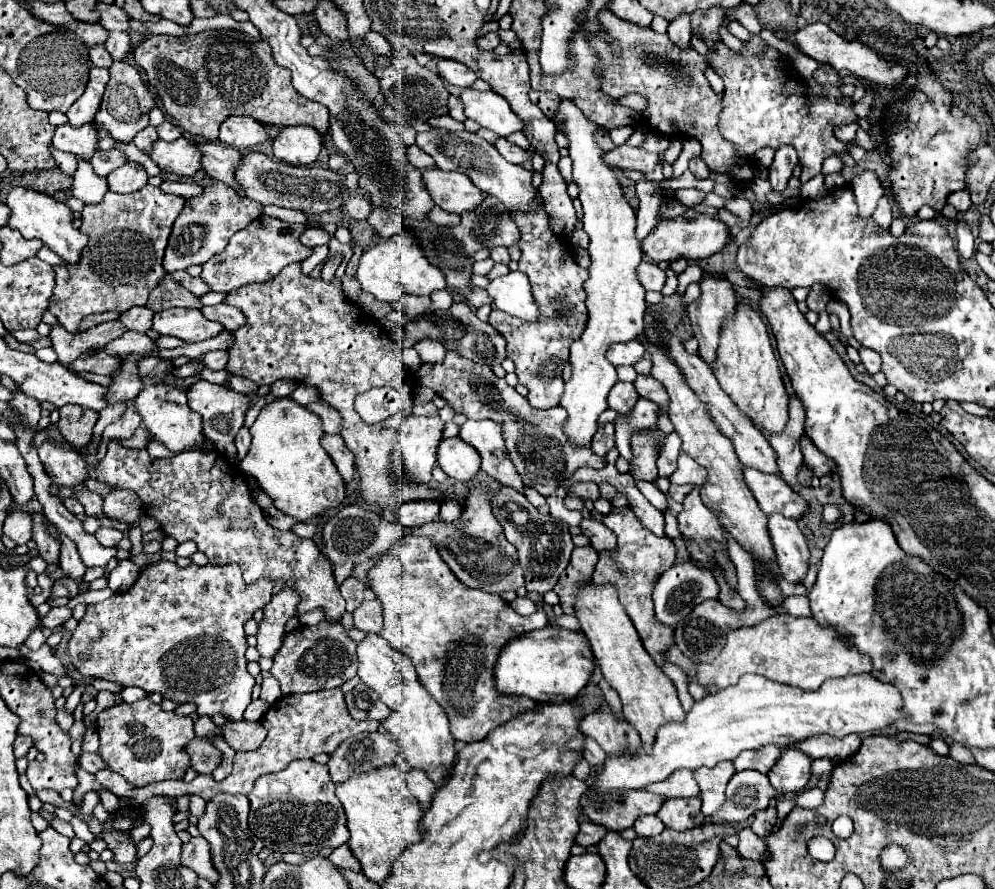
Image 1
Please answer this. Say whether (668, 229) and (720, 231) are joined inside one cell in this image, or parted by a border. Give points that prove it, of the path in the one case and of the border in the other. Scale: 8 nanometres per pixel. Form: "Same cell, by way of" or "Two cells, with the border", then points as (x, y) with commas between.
Same cell, by way of (709, 227)

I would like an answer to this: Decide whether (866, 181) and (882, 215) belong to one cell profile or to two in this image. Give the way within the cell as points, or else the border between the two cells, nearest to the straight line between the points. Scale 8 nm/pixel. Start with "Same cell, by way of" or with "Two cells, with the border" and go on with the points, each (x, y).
Two cells, with the border (873, 217), (873, 214), (875, 213), (875, 208), (877, 207), (877, 202), (879, 201), (879, 198), (881, 198), (881, 196), (884, 195)

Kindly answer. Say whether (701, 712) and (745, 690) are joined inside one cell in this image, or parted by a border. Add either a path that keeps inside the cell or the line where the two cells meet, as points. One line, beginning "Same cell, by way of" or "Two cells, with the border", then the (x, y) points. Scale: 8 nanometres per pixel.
Same cell, by way of (725, 706)

